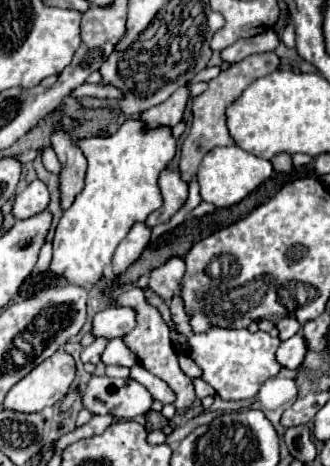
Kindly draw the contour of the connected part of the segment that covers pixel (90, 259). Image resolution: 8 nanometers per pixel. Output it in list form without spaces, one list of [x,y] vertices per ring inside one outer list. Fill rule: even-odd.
[[[128,120],[120,126],[116,134],[108,138],[82,140],[82,152],[88,160],[86,186],[76,196],[74,204],[64,212],[64,216],[56,226],[56,236],[52,242],[54,258],[50,262],[50,272],[54,278],[64,280],[68,284],[94,286],[104,276],[104,268],[112,262],[116,246],[126,238],[130,228],[136,222],[144,222],[154,210],[162,206],[162,196],[158,190],[158,174],[174,158],[176,140],[172,138],[170,128],[162,128],[162,132],[142,132],[142,128],[138,128],[138,120]]]

